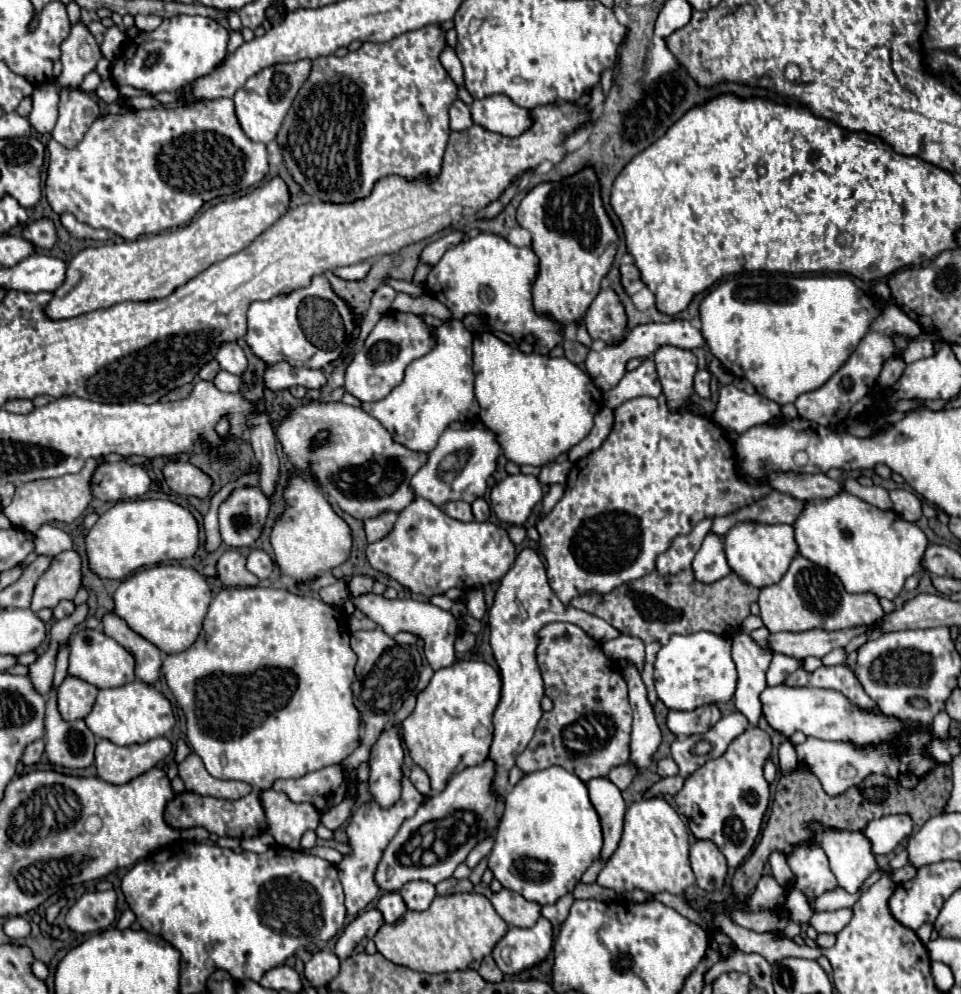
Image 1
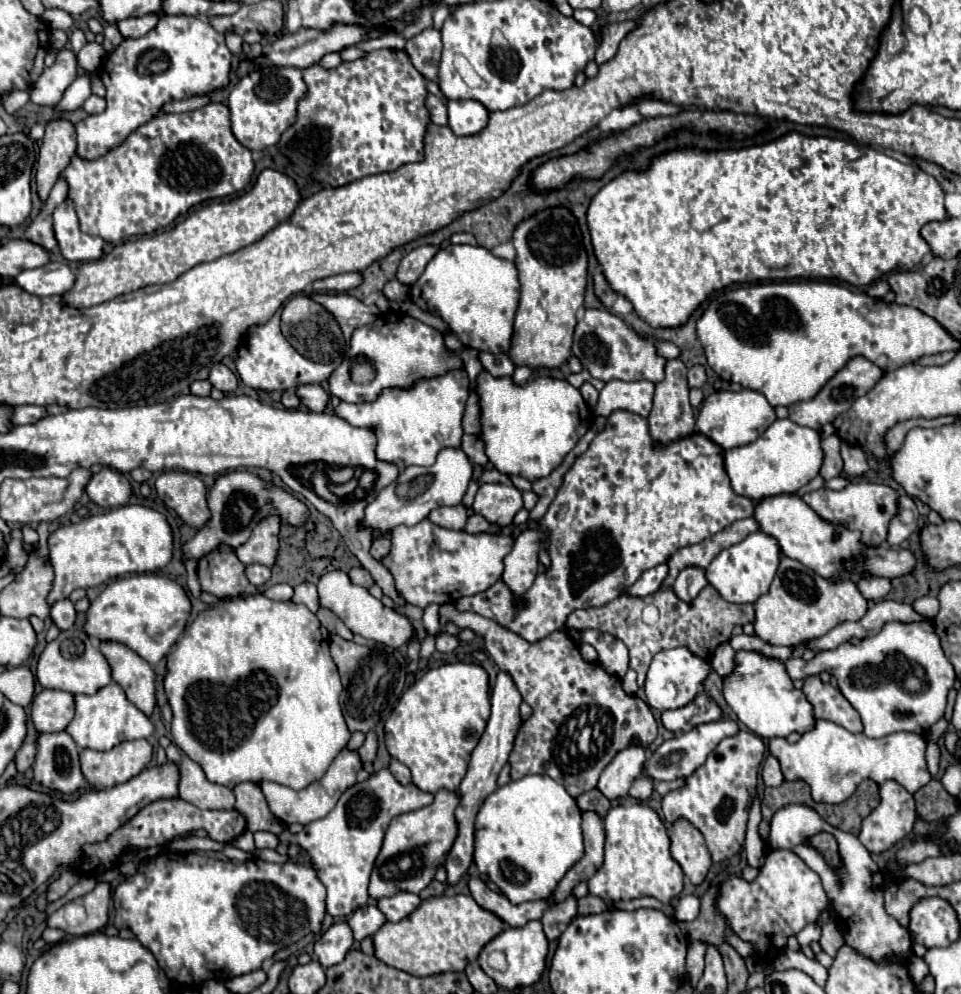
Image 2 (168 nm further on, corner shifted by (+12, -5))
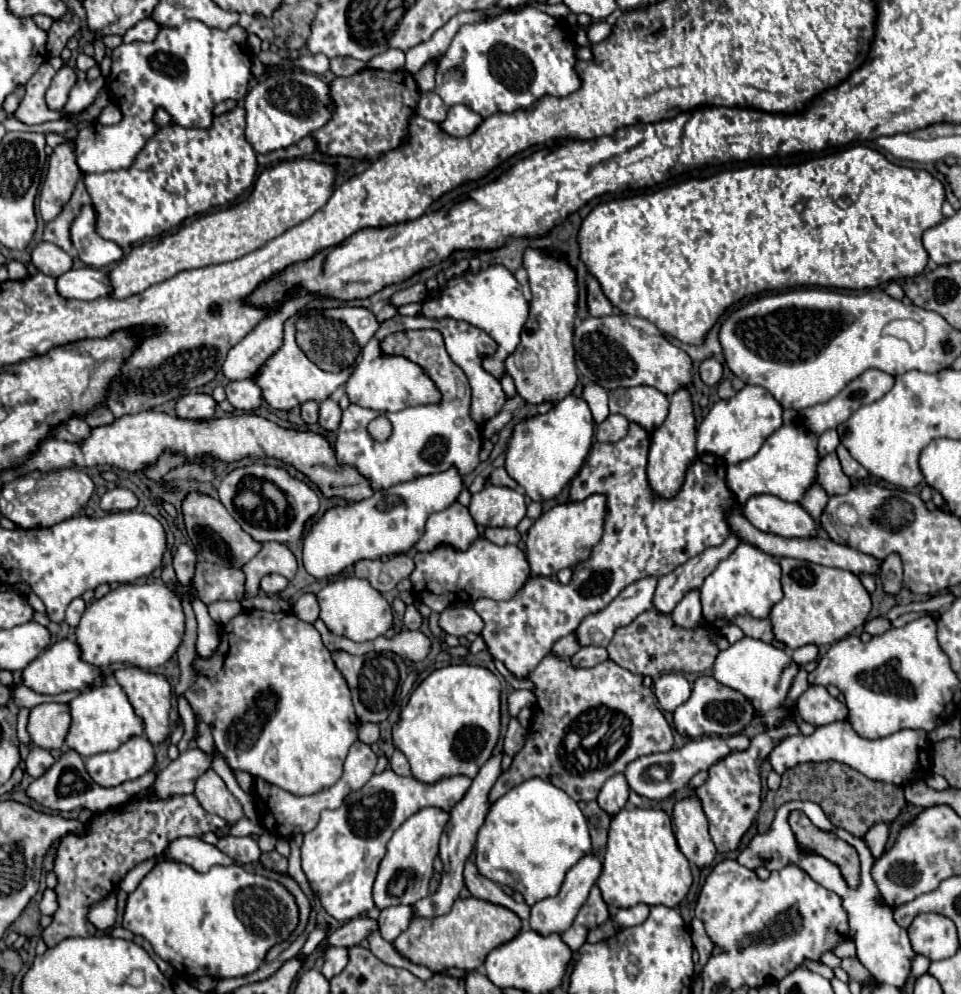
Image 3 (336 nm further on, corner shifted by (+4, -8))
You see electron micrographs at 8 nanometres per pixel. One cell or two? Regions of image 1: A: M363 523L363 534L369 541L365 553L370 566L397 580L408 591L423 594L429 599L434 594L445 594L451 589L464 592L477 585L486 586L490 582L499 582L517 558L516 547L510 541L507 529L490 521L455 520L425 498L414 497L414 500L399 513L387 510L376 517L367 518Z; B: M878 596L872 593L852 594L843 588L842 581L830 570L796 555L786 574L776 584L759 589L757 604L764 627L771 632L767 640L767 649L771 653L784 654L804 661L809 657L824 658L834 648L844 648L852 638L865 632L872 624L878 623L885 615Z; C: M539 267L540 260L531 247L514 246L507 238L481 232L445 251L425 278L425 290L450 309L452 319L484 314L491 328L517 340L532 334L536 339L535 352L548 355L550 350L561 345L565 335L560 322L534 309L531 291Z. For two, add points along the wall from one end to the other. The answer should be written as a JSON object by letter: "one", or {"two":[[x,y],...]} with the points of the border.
{"A":{"two":[[398,513],[391,529],[379,539],[369,543]]},"B":{"two":[[868,627],[861,625],[835,631],[816,627],[805,631],[771,633]]},"C":"one"}

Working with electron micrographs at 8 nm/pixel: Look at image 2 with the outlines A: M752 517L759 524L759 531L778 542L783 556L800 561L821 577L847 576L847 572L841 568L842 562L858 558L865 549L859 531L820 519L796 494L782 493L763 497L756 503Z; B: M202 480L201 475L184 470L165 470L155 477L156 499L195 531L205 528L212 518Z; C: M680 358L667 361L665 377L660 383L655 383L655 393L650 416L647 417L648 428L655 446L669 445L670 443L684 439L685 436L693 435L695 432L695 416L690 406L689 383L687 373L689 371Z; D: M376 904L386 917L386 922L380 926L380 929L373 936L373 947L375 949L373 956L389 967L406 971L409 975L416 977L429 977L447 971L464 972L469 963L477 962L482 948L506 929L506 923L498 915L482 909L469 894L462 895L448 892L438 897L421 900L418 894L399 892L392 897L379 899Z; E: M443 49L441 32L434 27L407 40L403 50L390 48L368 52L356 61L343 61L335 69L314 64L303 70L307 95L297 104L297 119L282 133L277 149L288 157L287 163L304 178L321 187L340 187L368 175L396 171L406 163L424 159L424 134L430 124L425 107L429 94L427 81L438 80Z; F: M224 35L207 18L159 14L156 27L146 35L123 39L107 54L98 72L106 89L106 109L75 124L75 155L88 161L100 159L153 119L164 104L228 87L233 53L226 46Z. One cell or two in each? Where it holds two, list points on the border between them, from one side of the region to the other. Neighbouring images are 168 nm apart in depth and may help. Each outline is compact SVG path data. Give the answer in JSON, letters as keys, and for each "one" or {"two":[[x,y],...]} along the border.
{"A":"one","B":"one","C":"one","D":{"two":[[421,900],[417,907],[398,922],[386,922]]},"E":{"two":[[402,50],[406,52],[411,64],[427,80]]},"F":"one"}

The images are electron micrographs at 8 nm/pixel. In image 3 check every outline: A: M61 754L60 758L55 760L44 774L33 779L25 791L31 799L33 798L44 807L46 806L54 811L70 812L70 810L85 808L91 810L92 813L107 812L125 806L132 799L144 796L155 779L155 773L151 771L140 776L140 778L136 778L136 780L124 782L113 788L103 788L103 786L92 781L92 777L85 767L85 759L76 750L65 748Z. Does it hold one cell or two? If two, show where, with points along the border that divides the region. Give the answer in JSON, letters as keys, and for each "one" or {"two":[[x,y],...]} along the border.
{"A":"one"}

